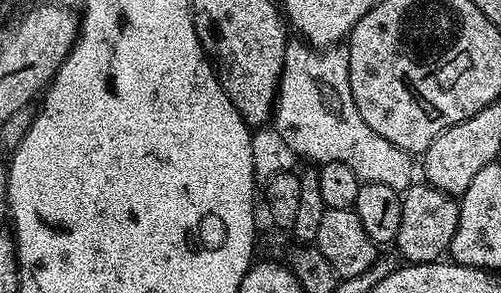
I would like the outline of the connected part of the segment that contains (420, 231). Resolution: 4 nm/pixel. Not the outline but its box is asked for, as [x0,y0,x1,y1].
[393,183,460,265]

